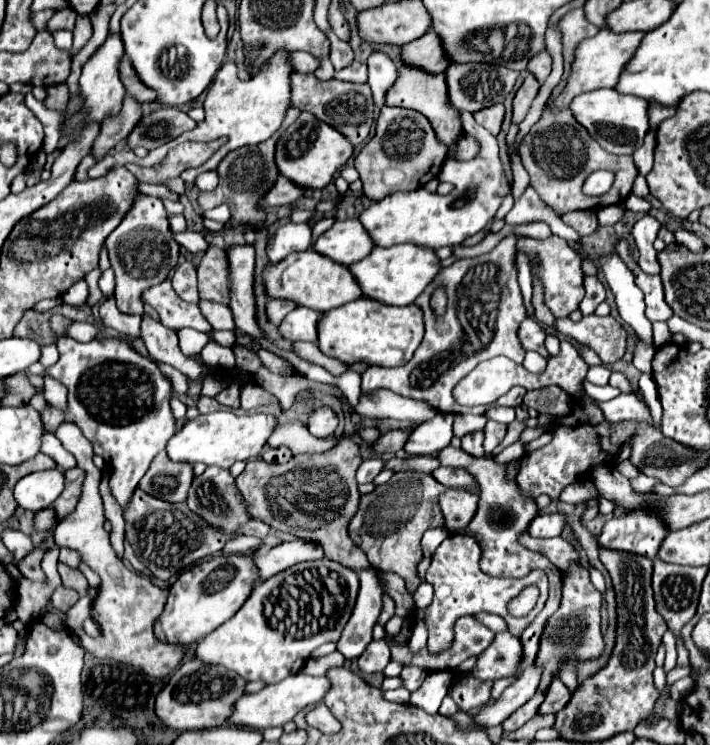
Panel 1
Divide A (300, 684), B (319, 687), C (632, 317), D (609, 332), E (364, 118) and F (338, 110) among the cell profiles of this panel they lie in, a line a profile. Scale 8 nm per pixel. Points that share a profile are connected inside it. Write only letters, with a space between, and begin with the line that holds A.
A B
C
D
E F

